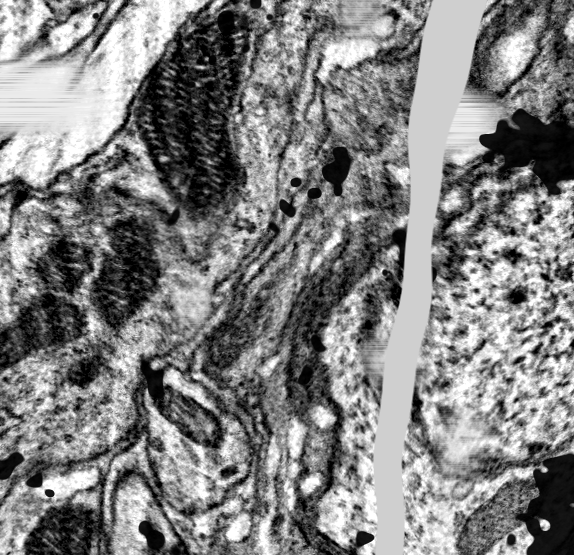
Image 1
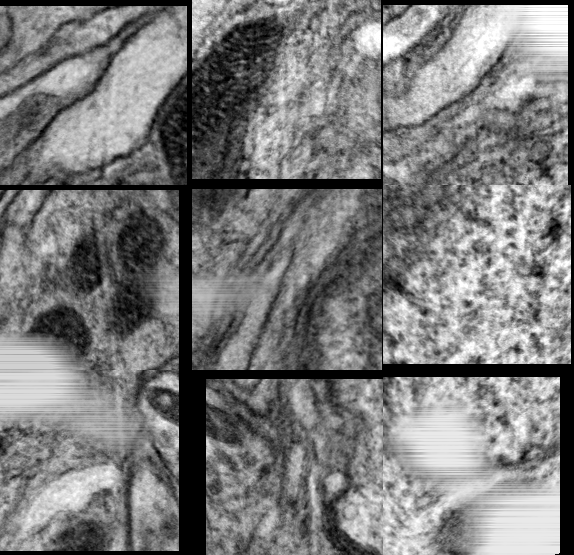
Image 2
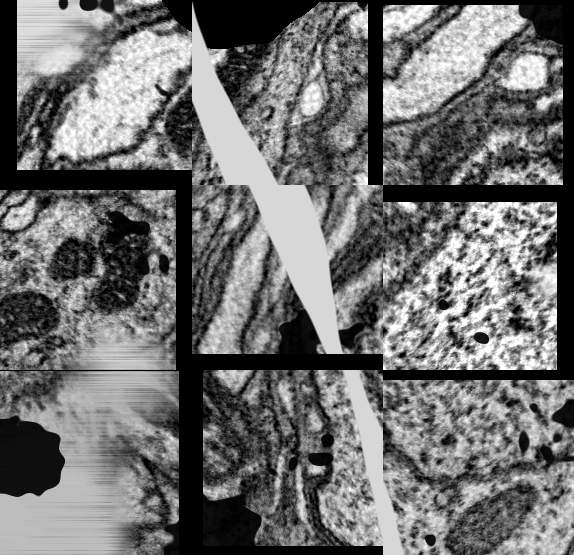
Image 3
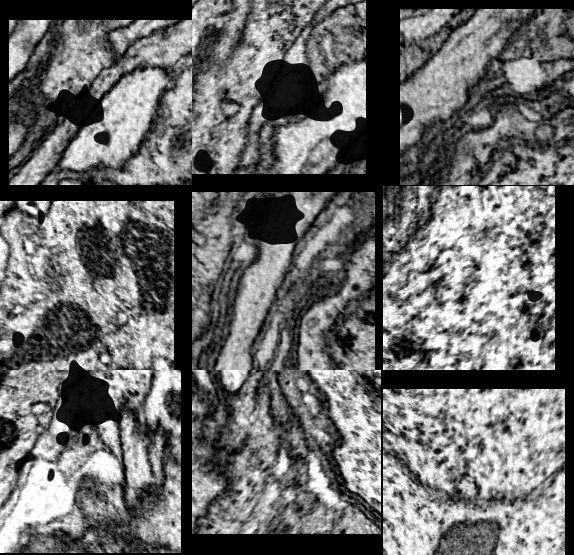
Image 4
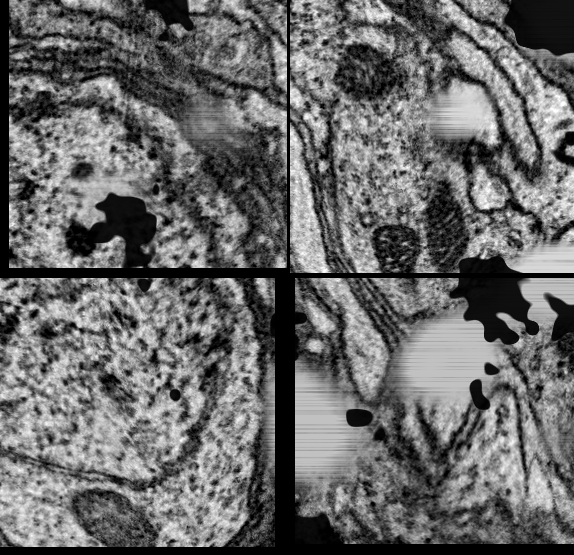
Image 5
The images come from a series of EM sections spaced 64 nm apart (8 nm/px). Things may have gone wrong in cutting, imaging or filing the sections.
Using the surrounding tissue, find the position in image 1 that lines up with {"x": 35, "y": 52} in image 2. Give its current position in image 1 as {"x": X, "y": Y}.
{"x": 12, "y": 53}

